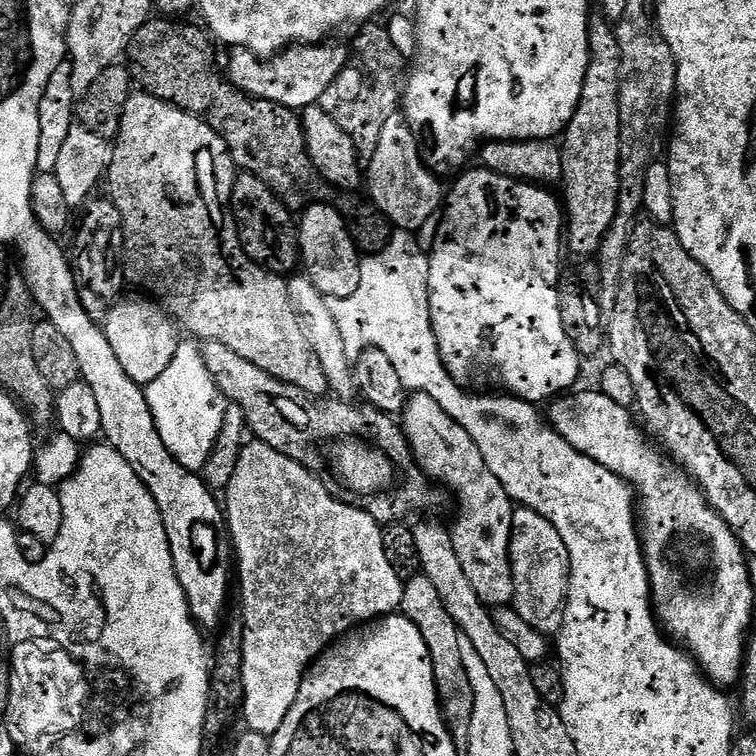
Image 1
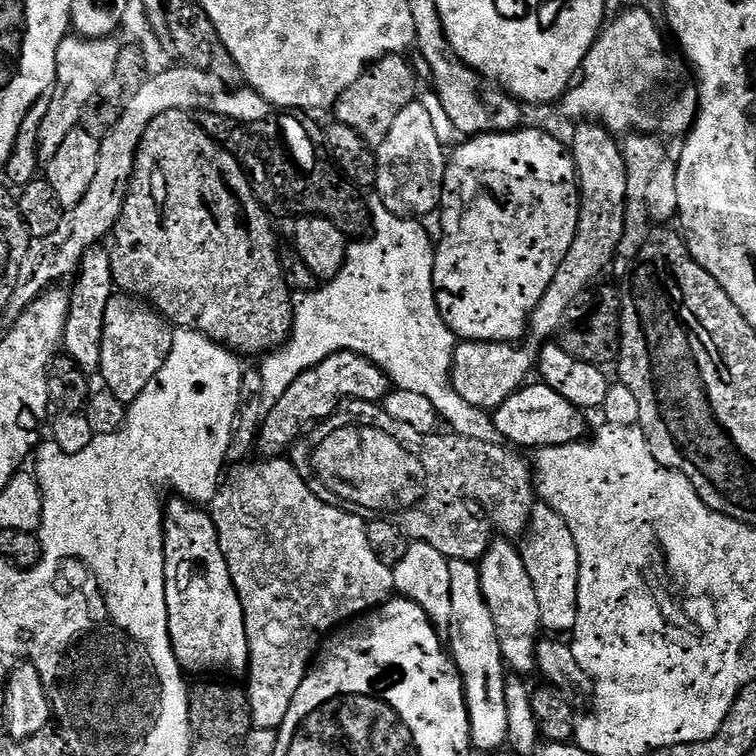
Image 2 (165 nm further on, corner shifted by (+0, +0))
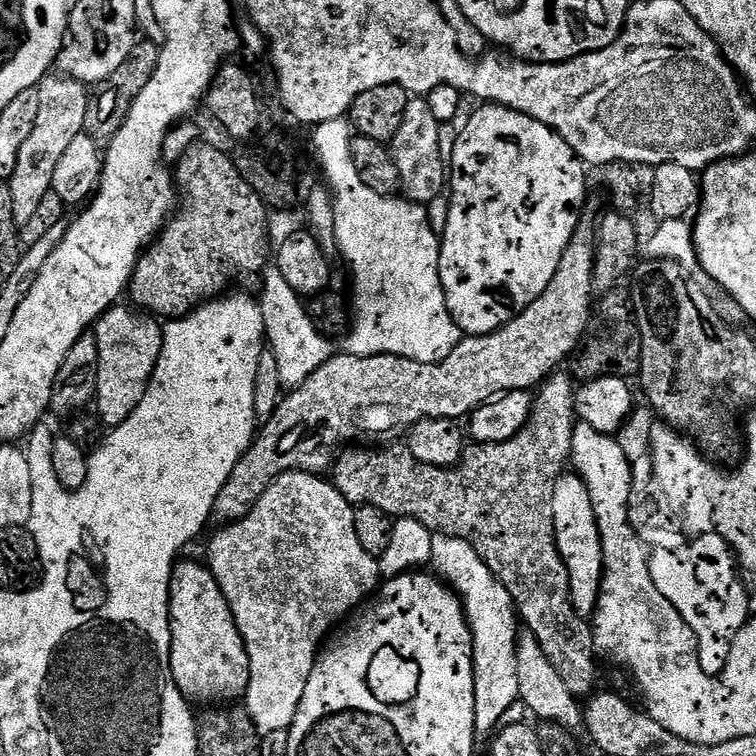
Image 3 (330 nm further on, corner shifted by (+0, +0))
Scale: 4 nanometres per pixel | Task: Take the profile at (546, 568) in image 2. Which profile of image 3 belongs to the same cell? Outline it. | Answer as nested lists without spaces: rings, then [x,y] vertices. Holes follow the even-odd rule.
[[[578,475],[561,476],[556,491],[557,544],[568,568],[572,602],[581,613],[588,614],[595,609],[600,597],[600,579],[604,577],[604,538],[598,528],[589,490]]]

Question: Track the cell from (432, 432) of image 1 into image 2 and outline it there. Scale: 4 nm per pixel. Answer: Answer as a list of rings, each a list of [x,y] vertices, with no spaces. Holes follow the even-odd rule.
[[[496,538],[484,551],[484,556],[478,561],[482,594],[486,598],[486,606],[490,606],[490,618],[494,618],[494,630],[505,665],[516,674],[535,673],[536,642],[542,636],[538,594],[534,594],[534,582],[530,582],[521,549],[512,544],[515,543],[511,539]]]

